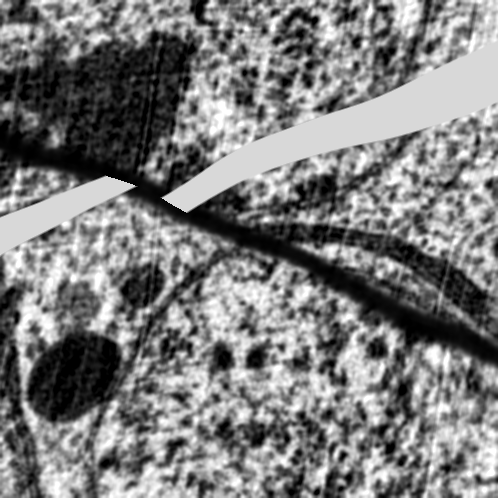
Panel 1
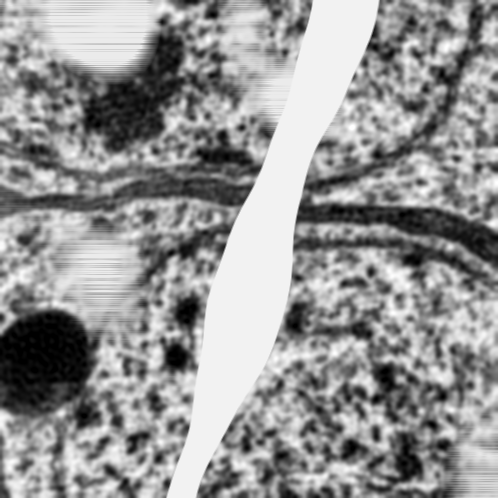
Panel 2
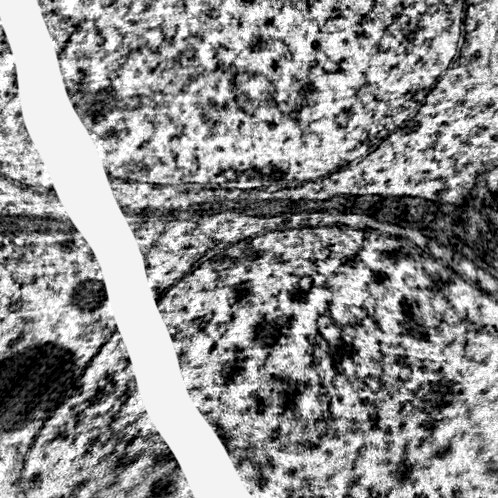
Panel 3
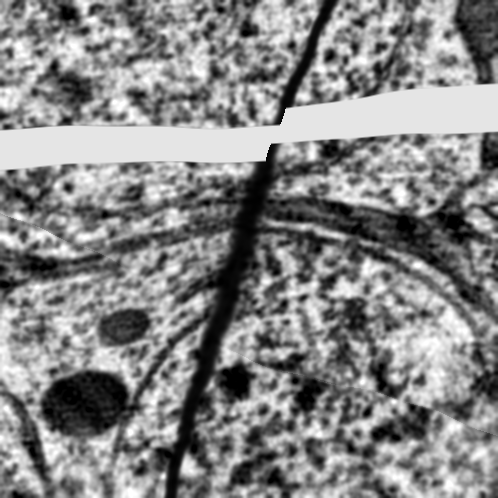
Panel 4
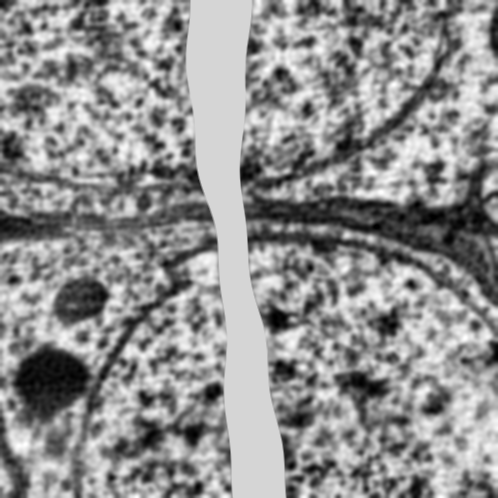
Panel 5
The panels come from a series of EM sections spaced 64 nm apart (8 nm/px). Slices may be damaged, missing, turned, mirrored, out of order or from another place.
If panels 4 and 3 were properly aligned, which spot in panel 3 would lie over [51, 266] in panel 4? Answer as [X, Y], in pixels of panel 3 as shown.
[8, 226]

